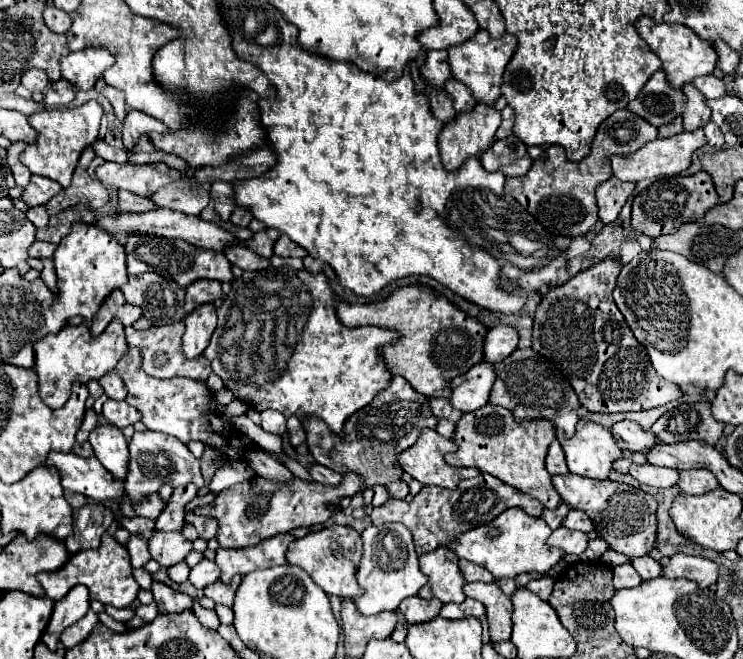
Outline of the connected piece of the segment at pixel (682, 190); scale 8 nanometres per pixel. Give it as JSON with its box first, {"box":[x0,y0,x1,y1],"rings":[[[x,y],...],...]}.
{"box":[632,171,718,239],"rings":[[[706,171],[696,175],[680,175],[672,179],[660,179],[636,195],[632,205],[632,227],[652,239],[660,235],[674,233],[680,225],[690,221],[702,221],[708,209],[718,205],[718,193],[714,189],[712,177]]]}

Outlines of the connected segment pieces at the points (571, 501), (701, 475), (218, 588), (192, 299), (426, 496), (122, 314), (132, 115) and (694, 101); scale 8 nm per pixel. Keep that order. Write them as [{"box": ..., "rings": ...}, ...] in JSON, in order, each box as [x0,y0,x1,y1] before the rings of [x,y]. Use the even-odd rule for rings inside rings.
[{"box":[546,439,656,557],"rings":[[[558,439],[552,441],[550,451],[546,455],[546,469],[550,475],[556,475],[552,477],[552,483],[558,495],[562,497],[562,501],[568,503],[572,509],[584,511],[596,523],[596,531],[600,533],[600,537],[604,537],[610,549],[620,551],[628,557],[642,557],[654,549],[656,545],[656,499],[652,499],[652,495],[636,487],[630,487],[626,483],[616,483],[610,479],[594,481],[588,477],[578,477],[578,475],[568,473],[564,451]]]},{"box":[678,467,720,495],"rings":[[[700,467],[700,469],[688,469],[688,471],[680,471],[680,483],[678,483],[682,493],[688,495],[702,495],[708,493],[712,489],[718,489],[720,483],[718,479],[712,475],[712,471]]]},{"box":[204,579,238,607],"rings":[[[234,579],[234,583],[230,583],[230,585],[226,585],[222,581],[216,581],[214,585],[208,585],[204,589],[204,595],[210,597],[214,603],[222,603],[222,605],[232,607],[234,593],[236,593],[236,583],[238,583],[238,579]]]},{"box":[184,279,222,313],"rings":[[[200,279],[196,283],[192,283],[186,289],[186,301],[184,301],[184,311],[190,313],[194,311],[198,305],[204,303],[214,303],[216,299],[222,297],[222,289],[220,289],[220,281],[210,281],[210,279]]]},{"box":[370,473,544,555],"rings":[[[480,473],[474,479],[460,481],[456,491],[450,491],[444,487],[422,487],[422,491],[418,495],[414,495],[412,503],[388,499],[388,503],[384,507],[372,509],[370,519],[374,525],[382,525],[382,523],[390,523],[390,521],[398,521],[398,523],[406,525],[412,531],[416,553],[424,555],[428,551],[434,551],[442,543],[452,543],[458,533],[464,533],[478,525],[490,523],[502,511],[506,511],[510,507],[520,507],[530,517],[542,517],[542,511],[544,511],[544,505],[538,499],[502,483],[500,479],[496,479],[488,473]]]},{"box":[90,289,142,337],"rings":[[[116,289],[116,291],[112,291],[112,295],[104,301],[104,305],[100,307],[100,311],[98,311],[96,317],[92,319],[90,335],[92,335],[92,337],[98,337],[100,333],[96,333],[96,331],[104,331],[112,319],[120,319],[122,325],[128,327],[128,325],[132,325],[136,319],[140,319],[140,315],[142,315],[140,307],[128,305],[128,303],[124,301],[122,291]]]},{"box":[122,109,168,151],"rings":[[[134,109],[128,111],[128,115],[126,115],[124,123],[122,123],[122,141],[124,141],[124,147],[130,151],[136,145],[136,141],[140,139],[140,135],[148,137],[152,131],[164,133],[164,131],[168,131],[168,127],[162,121],[150,117],[150,115],[142,113],[142,111],[134,111]]]},{"box":[682,83,710,131],"rings":[[[690,83],[682,89],[688,97],[688,103],[686,103],[686,109],[684,109],[684,131],[696,131],[700,127],[704,127],[708,121],[710,121],[710,107],[706,105],[706,97],[700,95],[700,91]]]}]

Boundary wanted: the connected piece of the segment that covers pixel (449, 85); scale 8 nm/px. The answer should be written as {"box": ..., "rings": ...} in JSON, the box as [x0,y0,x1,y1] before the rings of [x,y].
{"box":[444,79,476,111],"rings":[[[448,79],[444,83],[444,89],[450,93],[452,101],[454,101],[454,109],[460,111],[468,111],[476,105],[476,99],[472,99],[472,91],[458,79]]]}

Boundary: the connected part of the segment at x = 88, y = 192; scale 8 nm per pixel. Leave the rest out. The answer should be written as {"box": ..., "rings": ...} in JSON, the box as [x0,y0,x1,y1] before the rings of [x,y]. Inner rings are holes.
{"box":[46,147,108,215],"rings":[[[86,147],[82,151],[82,157],[80,157],[74,177],[72,177],[72,185],[68,189],[62,189],[58,195],[54,195],[46,203],[48,215],[56,215],[62,209],[68,209],[72,205],[80,205],[80,203],[94,211],[108,203],[108,189],[100,181],[94,181],[88,175],[88,165],[94,157],[96,157],[96,153],[92,147]]]}

